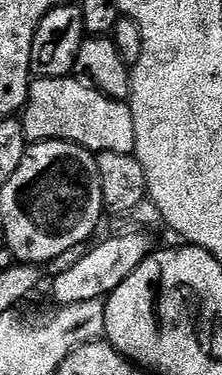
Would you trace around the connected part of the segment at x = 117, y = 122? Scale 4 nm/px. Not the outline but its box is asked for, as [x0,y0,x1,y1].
[20,76,136,155]

